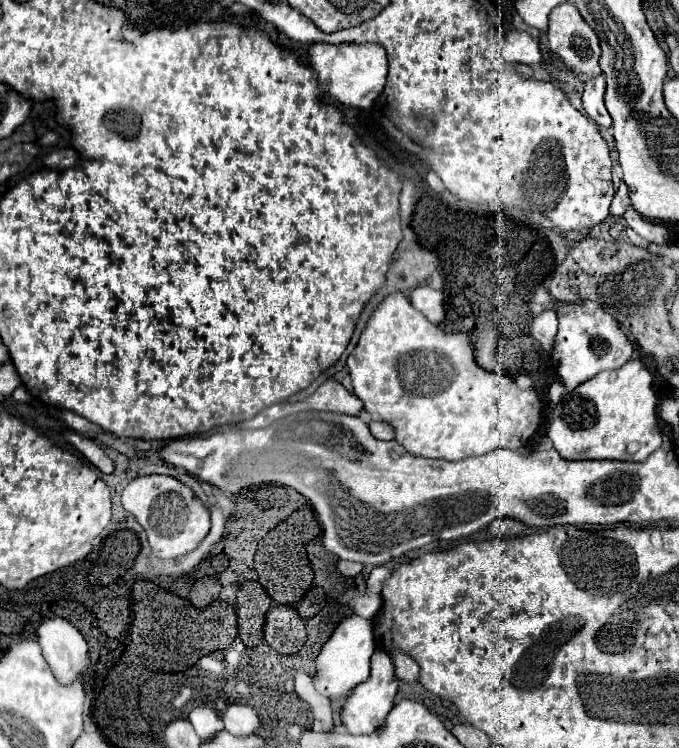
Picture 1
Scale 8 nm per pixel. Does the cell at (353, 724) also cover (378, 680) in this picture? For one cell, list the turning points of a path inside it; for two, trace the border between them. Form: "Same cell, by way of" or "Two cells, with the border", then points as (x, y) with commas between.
Same cell, by way of (371, 702)

